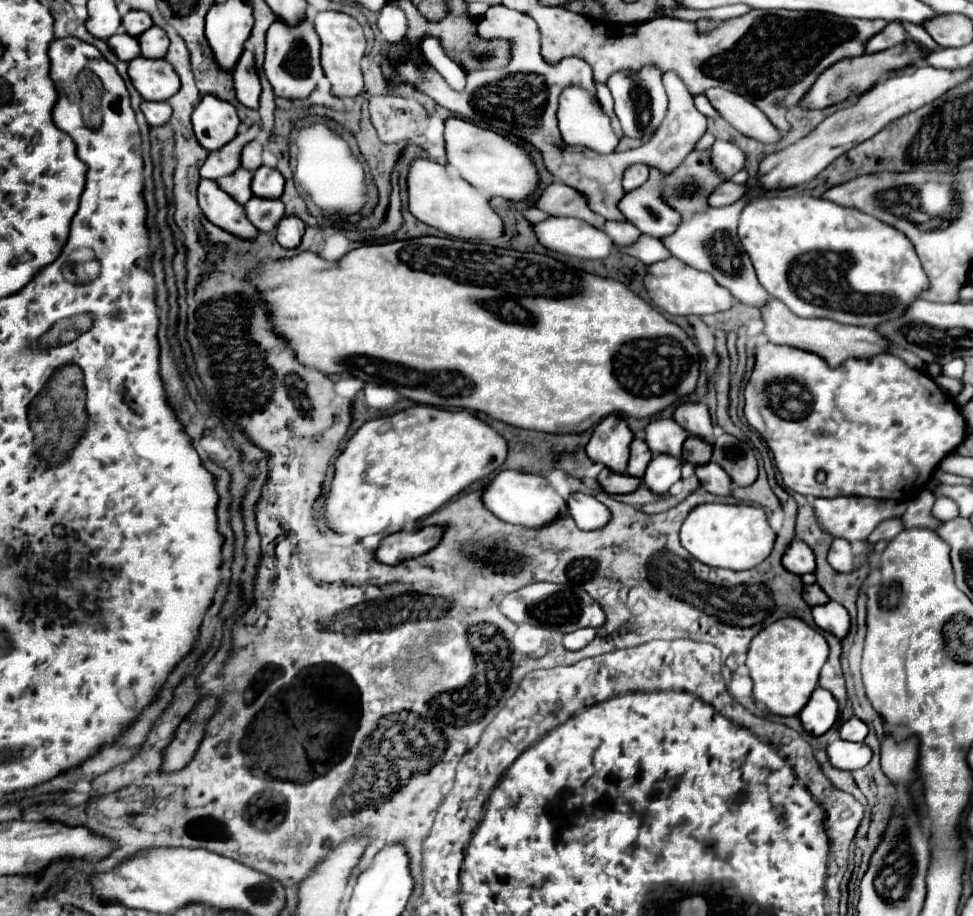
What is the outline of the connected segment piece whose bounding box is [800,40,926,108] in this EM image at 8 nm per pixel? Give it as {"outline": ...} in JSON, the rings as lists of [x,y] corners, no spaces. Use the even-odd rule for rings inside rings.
{"outline":[[[906,40],[902,46],[894,46],[894,48],[888,48],[884,52],[838,60],[818,76],[818,80],[812,84],[812,88],[800,100],[800,106],[802,108],[826,108],[826,106],[832,106],[832,104],[838,104],[838,102],[846,100],[852,94],[860,96],[866,90],[870,90],[882,78],[882,74],[886,74],[890,70],[908,68],[908,66],[912,66],[918,60],[924,60],[924,58],[926,58],[926,54],[912,40]]]}

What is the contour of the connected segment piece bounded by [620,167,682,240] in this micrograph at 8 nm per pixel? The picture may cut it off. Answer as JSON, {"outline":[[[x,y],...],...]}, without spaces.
{"outline":[[[650,167],[649,173],[646,184],[622,198],[620,210],[624,212],[626,220],[640,228],[644,234],[662,240],[678,230],[682,218],[658,198],[658,178],[662,178],[660,171]]]}

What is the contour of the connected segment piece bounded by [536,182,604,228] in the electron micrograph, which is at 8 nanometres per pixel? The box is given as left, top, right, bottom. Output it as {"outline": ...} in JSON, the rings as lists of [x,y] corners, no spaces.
{"outline":[[[554,182],[542,192],[542,196],[536,202],[536,208],[552,216],[574,216],[592,226],[604,226],[604,218],[590,210],[588,198],[584,198],[584,194],[574,190],[572,186],[562,186],[562,182]]]}

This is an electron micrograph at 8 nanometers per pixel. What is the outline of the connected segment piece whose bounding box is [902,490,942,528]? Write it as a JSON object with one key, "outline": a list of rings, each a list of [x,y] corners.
{"outline":[[[922,490],[914,500],[908,502],[908,508],[906,508],[902,520],[904,520],[904,528],[914,528],[914,526],[938,528],[938,526],[942,526],[940,520],[930,514],[930,490]]]}

